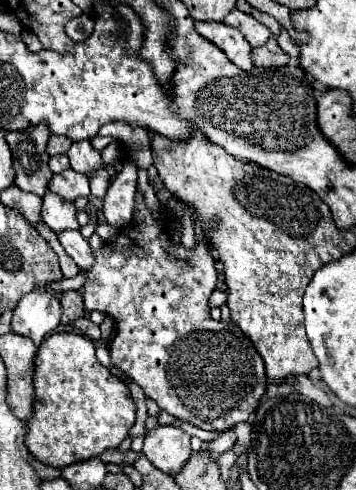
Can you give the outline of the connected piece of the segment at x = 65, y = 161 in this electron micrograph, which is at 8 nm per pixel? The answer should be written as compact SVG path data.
M65 154L51 156L51 160L49 160L49 168L51 168L51 172L53 172L53 174L63 172L63 170L67 170L67 168L69 168L69 158L67 158Z

